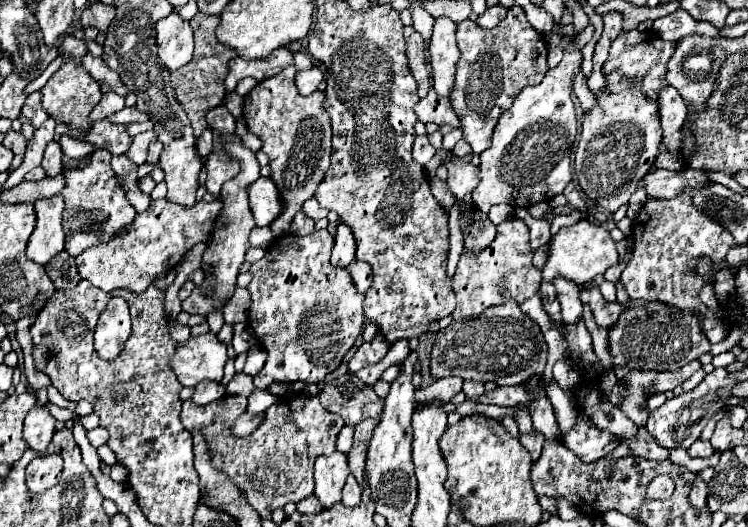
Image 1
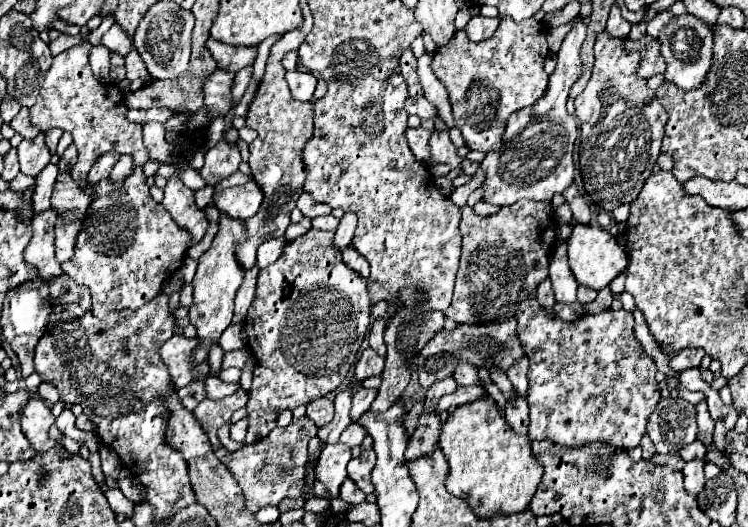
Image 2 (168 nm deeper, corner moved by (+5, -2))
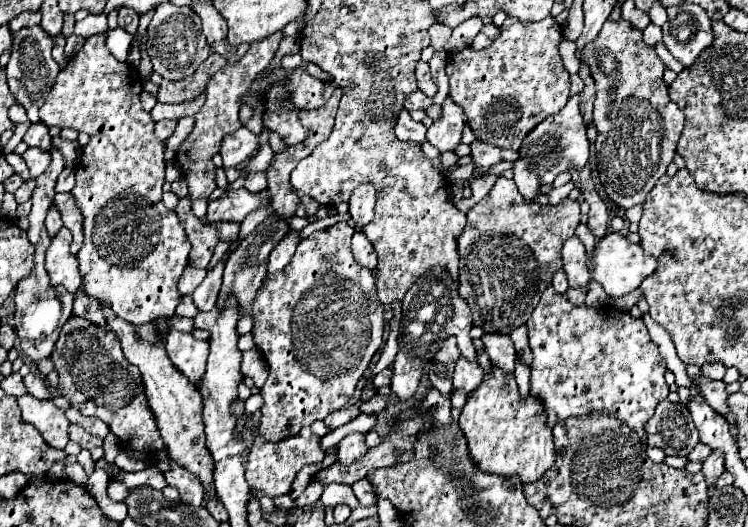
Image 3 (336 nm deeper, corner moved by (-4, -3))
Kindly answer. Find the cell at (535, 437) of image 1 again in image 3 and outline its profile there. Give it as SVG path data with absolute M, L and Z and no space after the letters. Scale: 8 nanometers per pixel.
M516 359L514 375L516 375L516 381L518 381L518 387L520 387L522 397L526 397L530 393L530 367L526 363L522 363L520 359Z

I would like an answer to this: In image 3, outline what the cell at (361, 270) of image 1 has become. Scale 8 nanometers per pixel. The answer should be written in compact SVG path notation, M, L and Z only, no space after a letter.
M356 231L352 237L352 253L360 265L364 265L368 269L376 267L376 251L362 231Z

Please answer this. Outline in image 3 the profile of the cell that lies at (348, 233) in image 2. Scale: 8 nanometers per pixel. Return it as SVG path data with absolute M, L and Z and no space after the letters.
M362 183L354 189L348 205L350 205L350 215L356 221L356 229L362 229L372 221L374 203L376 203L376 191L372 183Z

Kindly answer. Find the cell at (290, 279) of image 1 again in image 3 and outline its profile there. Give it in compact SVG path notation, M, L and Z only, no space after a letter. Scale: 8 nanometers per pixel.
M336 223L302 239L290 265L268 275L252 305L256 347L268 361L268 381L262 387L262 421L260 435L266 441L282 441L298 435L304 425L324 421L332 411L344 409L356 391L356 383L370 365L384 339L384 305L376 299L376 283L370 269L354 261L350 239L354 229L348 223Z

